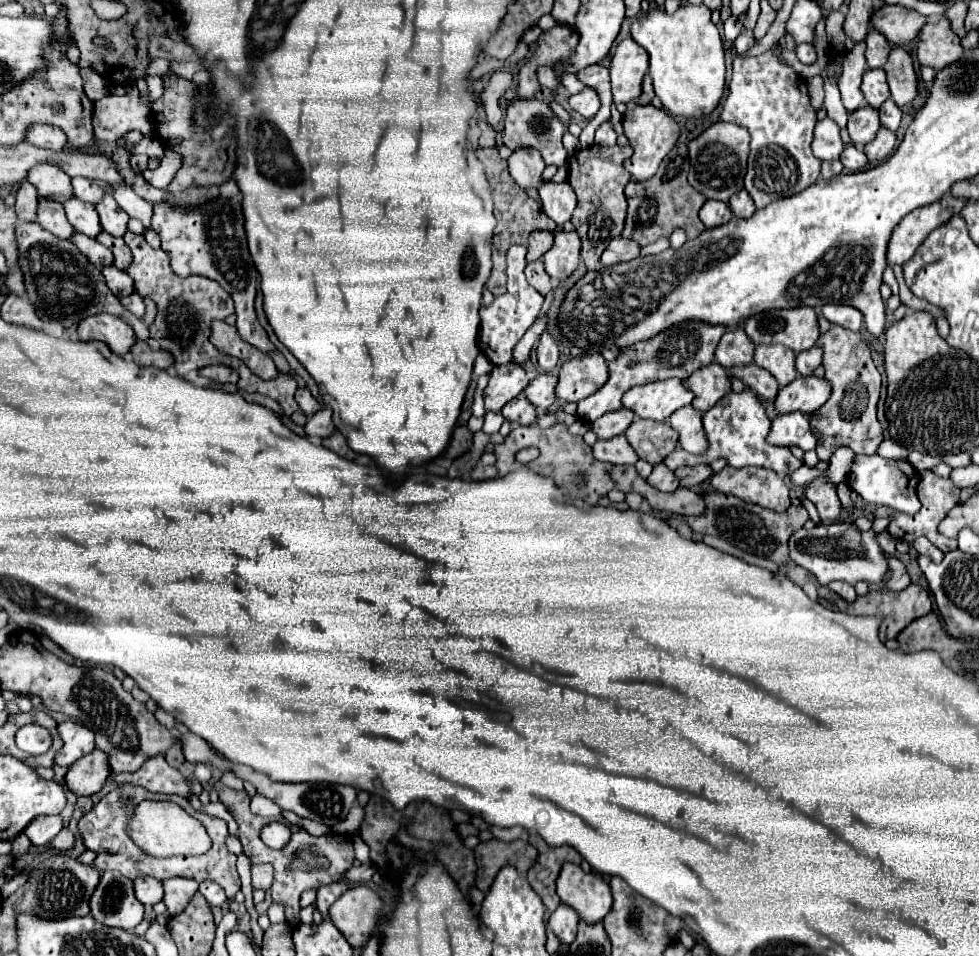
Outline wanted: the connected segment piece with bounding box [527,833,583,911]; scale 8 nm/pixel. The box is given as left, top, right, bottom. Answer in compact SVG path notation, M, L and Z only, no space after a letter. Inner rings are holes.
M529 833L529 843L539 851L535 865L529 869L529 885L543 897L547 911L559 907L559 897L555 895L555 879L567 861L583 861L581 855L571 847L549 847L537 833ZM571 851L571 855L569 855Z

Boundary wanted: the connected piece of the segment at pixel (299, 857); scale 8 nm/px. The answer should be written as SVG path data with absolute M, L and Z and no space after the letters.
M215 783L215 791L219 795L219 801L233 813L233 809L241 807L241 843L243 843L243 853L251 859L251 863L271 863L275 867L275 881L271 887L271 897L273 903L281 903L285 907L285 917L291 927L299 925L299 895L305 891L309 885L329 885L341 879L341 875L349 869L349 865L355 861L353 853L353 841L349 835L325 835L319 839L311 839L301 827L287 823L287 827L293 833L293 839L285 849L271 849L267 847L259 833L265 825L269 825L269 819L257 817L249 811L249 797L245 791L233 791L225 787L223 783Z

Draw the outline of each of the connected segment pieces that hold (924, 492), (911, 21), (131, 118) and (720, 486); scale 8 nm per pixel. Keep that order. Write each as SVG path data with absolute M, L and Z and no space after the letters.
M923 471L923 473L921 473L921 481L919 481L919 485L917 485L917 495L919 495L919 501L921 501L923 507L921 507L921 511L917 511L915 515L899 513L899 511L893 511L893 509L887 509L887 507L877 507L875 515L877 515L877 517L887 517L887 519L889 519L887 531L889 531L895 539L907 541L909 545L911 545L917 537L927 537L927 539L929 539L935 547L939 547L943 553L957 549L957 539L949 539L949 537L939 535L937 525L939 525L939 523L943 521L943 517L959 503L959 487L955 487L951 479L941 479L941 477L937 477L933 471Z
M885 5L871 17L871 25L893 45L909 45L925 25L927 17L901 5Z
M135 83L125 85L125 95L107 95L95 103L93 127L97 141L117 141L123 133L137 129L149 135L153 129L151 109L139 103Z
M725 467L715 477L711 477L711 487L721 493L733 493L743 501L761 505L765 509L773 509L775 513L785 513L791 505L787 483L769 469L761 467L745 467L733 469Z

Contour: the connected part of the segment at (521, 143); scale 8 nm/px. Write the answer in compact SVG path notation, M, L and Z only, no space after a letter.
M515 99L509 103L507 107L507 115L505 115L505 129L503 129L503 145L507 145L511 151L517 151L521 147L527 149L537 149L543 157L543 161L547 165L567 165L569 163L569 153L565 151L561 137L565 135L565 131L569 129L567 123L563 123L551 109L551 105L547 101L539 101L539 99Z

